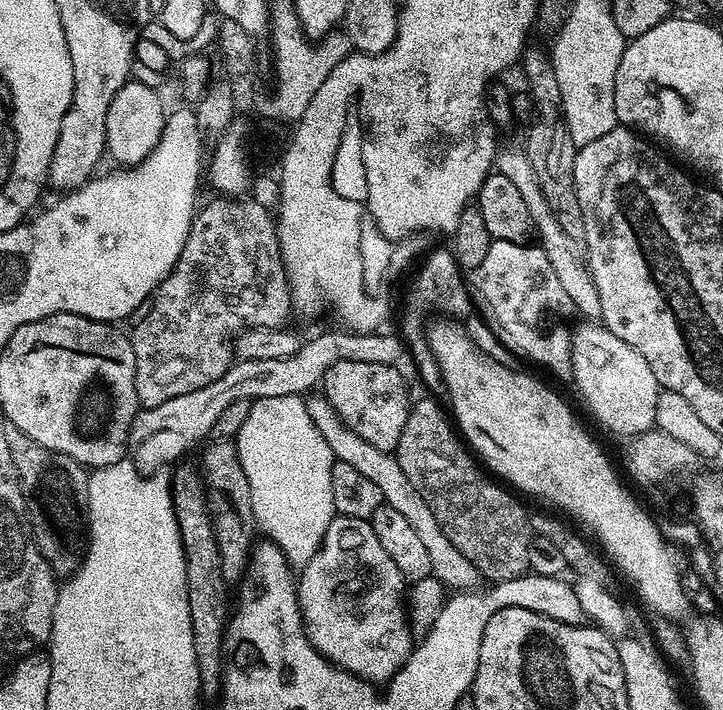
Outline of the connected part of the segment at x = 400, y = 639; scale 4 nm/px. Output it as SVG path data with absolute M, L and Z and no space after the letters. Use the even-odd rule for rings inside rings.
M336 515L330 522L314 558L304 565L298 576L298 591L300 593L300 613L304 619L304 632L310 638L310 642L322 655L336 667L354 674L358 678L367 680L377 686L383 685L391 680L393 674L408 661L408 656L412 653L414 647L414 633L408 623L406 615L406 581L404 575L394 566L394 561L390 554L386 554L386 549L382 547L382 542L378 542L378 534L374 534L371 523L362 518L350 518L349 516Z

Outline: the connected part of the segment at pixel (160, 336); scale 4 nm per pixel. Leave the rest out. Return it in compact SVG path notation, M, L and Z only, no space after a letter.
M255 198L216 199L220 200L210 201L193 215L182 254L178 254L178 262L151 297L150 307L143 313L145 316L130 332L136 359L134 386L141 409L162 406L162 402L170 402L170 398L178 398L213 384L234 363L230 338L250 328L283 329L287 325L284 323L288 320L288 312L293 311L284 265L280 263L277 221L269 209L263 208Z

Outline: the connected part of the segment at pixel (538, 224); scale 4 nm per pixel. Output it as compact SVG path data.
M516 146L516 148L501 147L496 153L494 168L506 178L510 178L510 182L514 182L514 187L522 193L522 199L525 200L526 206L530 210L534 232L538 237L538 247L546 254L546 258L550 258L550 266L558 277L562 290L566 290L568 303L577 313L581 312L584 315L581 317L592 322L599 321L602 314L602 301L598 298L598 286L594 286L592 274L588 270L581 249L568 237L566 230L562 230L562 226L558 226L558 218L554 218L554 214L538 186L538 176L534 174L534 166L530 166L528 153L520 146Z

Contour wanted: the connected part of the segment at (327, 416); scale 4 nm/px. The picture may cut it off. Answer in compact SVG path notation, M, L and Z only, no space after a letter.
M323 394L309 395L304 400L304 405L310 414L310 420L314 422L314 426L318 426L318 434L322 434L322 438L326 438L326 446L330 446L333 457L346 462L346 466L354 466L354 470L358 470L358 474L370 478L370 482L374 482L374 486L378 486L378 490L382 490L384 503L394 510L398 510L398 514L403 514L406 517L406 522L410 522L411 528L417 532L418 538L428 553L432 575L444 585L445 589L479 589L482 584L480 571L462 554L462 550L458 550L458 546L454 546L454 542L450 542L450 538L446 538L446 534L442 534L442 526L438 526L430 506L426 506L426 498L422 498L422 494L418 494L418 490L414 490L414 482L410 482L410 478L406 478L406 470L402 470L402 466L398 466L395 455L378 450L376 446L370 446L364 438L358 438L358 434L354 434L354 430L350 430L350 426L346 426L342 422L342 418L336 416L334 406L330 406L330 402Z

